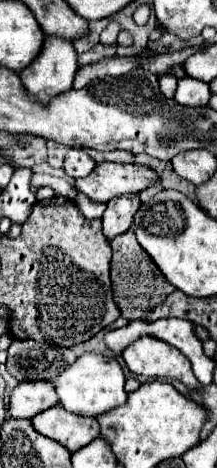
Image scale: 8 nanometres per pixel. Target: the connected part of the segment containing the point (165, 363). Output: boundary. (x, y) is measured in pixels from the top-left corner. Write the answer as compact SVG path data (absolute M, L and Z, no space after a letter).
M140 337L132 345L122 351L122 357L128 369L136 375L144 375L150 379L176 379L182 381L188 389L200 389L200 381L192 373L190 361L172 345L154 339L154 337Z

